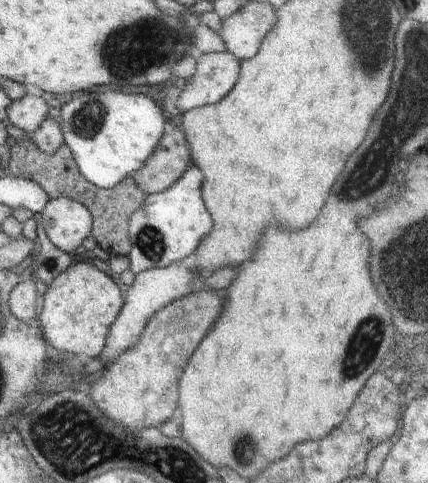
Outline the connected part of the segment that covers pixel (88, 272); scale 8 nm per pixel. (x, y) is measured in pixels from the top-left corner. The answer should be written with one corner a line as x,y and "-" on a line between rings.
74,262
47,284
39,315
45,340
59,352
77,354
84,361
100,357
110,325
124,306
122,295
110,275
95,265

